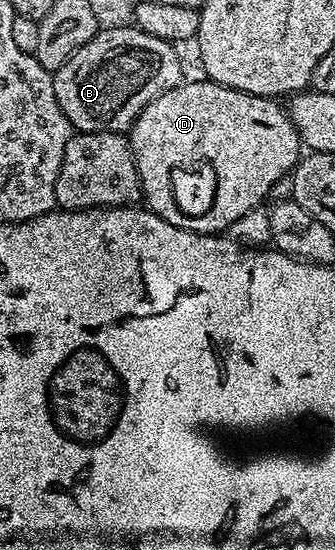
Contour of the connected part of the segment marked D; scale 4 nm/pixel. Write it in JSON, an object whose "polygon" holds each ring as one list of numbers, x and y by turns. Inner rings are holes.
{"polygon":[[208,79,200,80,186,80,171,91,151,99,151,103,147,103,147,107,143,107,143,111,134,119,133,127,127,136,135,167,139,171,144,204,175,227,183,227,192,233,221,235,232,230,233,224,243,219,247,211,258,208,268,198,271,187,276,182,292,174,303,156,303,146,288,112,282,106,280,109,277,106,280,104,274,98,244,93],[151,153,159,153,159,189,163,191,169,187,169,195,153,195,153,189,149,185]]}

